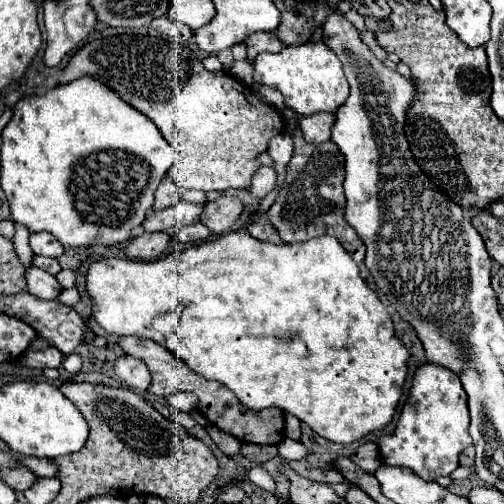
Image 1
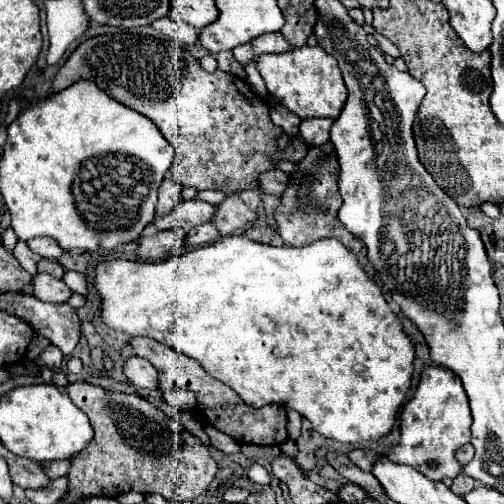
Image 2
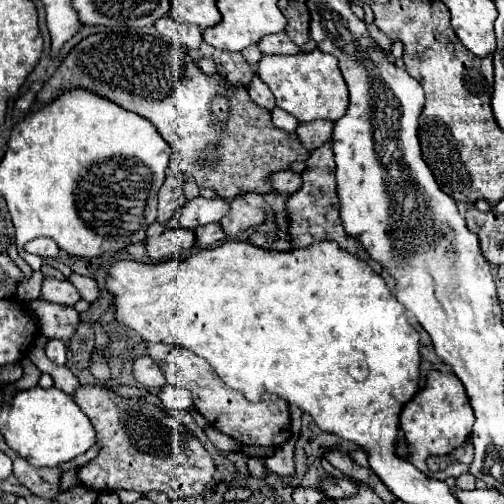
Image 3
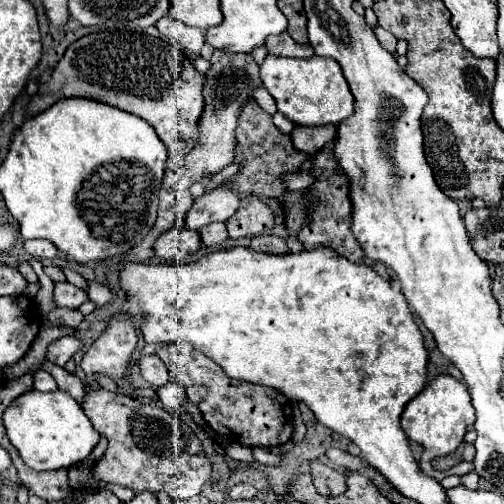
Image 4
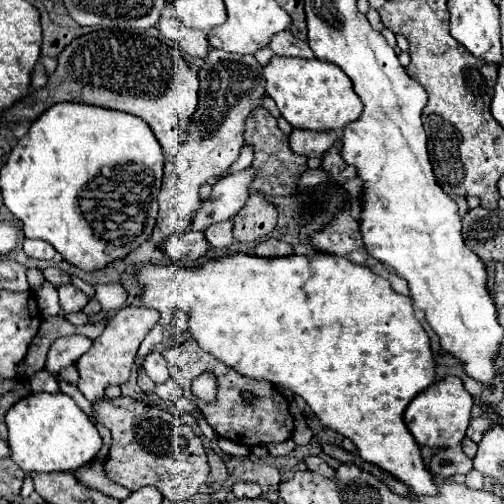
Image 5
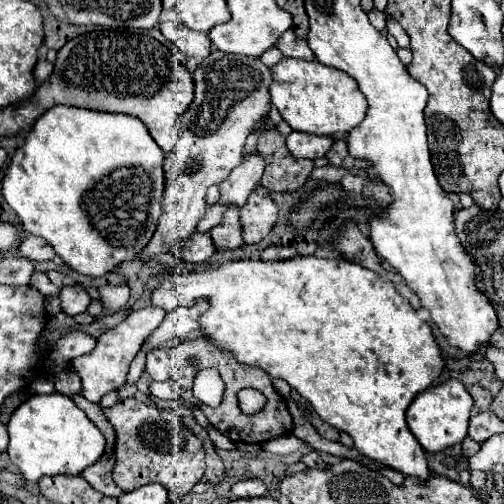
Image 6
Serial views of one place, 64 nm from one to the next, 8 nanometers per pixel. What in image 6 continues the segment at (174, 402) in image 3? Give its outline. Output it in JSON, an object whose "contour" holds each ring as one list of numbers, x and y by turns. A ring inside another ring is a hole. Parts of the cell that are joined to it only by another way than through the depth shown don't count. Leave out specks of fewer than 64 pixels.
{"contour":[[166,380,166,382,152,382,150,384,150,394,158,396,162,400,178,400,182,396,182,388,178,382,174,380]]}

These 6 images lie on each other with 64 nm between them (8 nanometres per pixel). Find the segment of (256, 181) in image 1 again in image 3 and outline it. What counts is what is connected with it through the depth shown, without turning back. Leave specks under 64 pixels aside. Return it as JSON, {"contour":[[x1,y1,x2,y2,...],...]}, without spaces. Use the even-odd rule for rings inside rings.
{"contour":[[280,170,270,174,270,184,278,194,292,194,300,188,300,174,290,170]]}

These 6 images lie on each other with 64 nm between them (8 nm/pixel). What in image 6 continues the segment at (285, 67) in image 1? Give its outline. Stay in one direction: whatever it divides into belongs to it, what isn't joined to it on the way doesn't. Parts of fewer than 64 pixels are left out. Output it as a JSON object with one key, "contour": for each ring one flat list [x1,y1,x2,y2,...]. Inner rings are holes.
{"contour":[[284,58,270,68,272,104,280,110,282,118,296,130,306,134,330,136,334,140,346,138,348,132,366,116,366,100,352,80,342,70,324,66,316,60,306,62,298,58]]}

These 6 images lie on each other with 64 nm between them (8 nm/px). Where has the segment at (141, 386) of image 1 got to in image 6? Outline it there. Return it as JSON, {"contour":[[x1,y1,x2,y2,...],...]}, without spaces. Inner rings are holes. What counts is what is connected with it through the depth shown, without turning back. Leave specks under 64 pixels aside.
{"contour":[[150,350,146,356,146,372,152,380,168,380,170,378,170,356,166,350]]}

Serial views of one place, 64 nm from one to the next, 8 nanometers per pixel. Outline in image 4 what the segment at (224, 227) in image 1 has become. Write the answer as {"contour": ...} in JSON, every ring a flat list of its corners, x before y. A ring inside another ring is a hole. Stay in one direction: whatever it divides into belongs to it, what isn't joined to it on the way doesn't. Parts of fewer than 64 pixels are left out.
{"contour":[[250,196,242,200,242,206,236,210,234,216,230,216,226,220,226,228,228,234,232,238,242,238,242,236,260,236,264,232,268,232,274,224,274,214,268,208,268,204,264,204,262,200]]}

